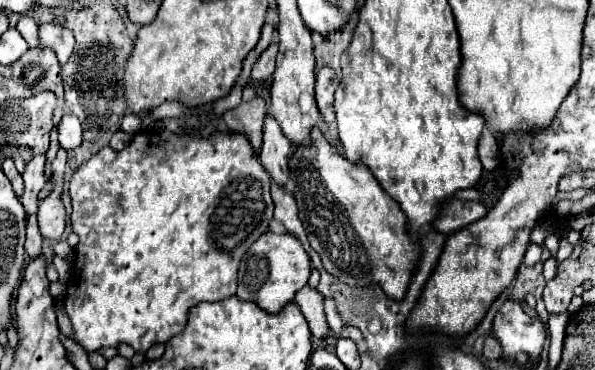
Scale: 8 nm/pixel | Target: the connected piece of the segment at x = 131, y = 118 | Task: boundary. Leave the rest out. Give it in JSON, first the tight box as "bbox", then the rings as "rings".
{"bbox":[120,114,142,134],"rings":[[[126,114],[124,120],[122,120],[122,124],[120,124],[120,130],[134,134],[140,126],[142,126],[142,118],[140,118],[140,116],[136,116],[136,114]]]}

